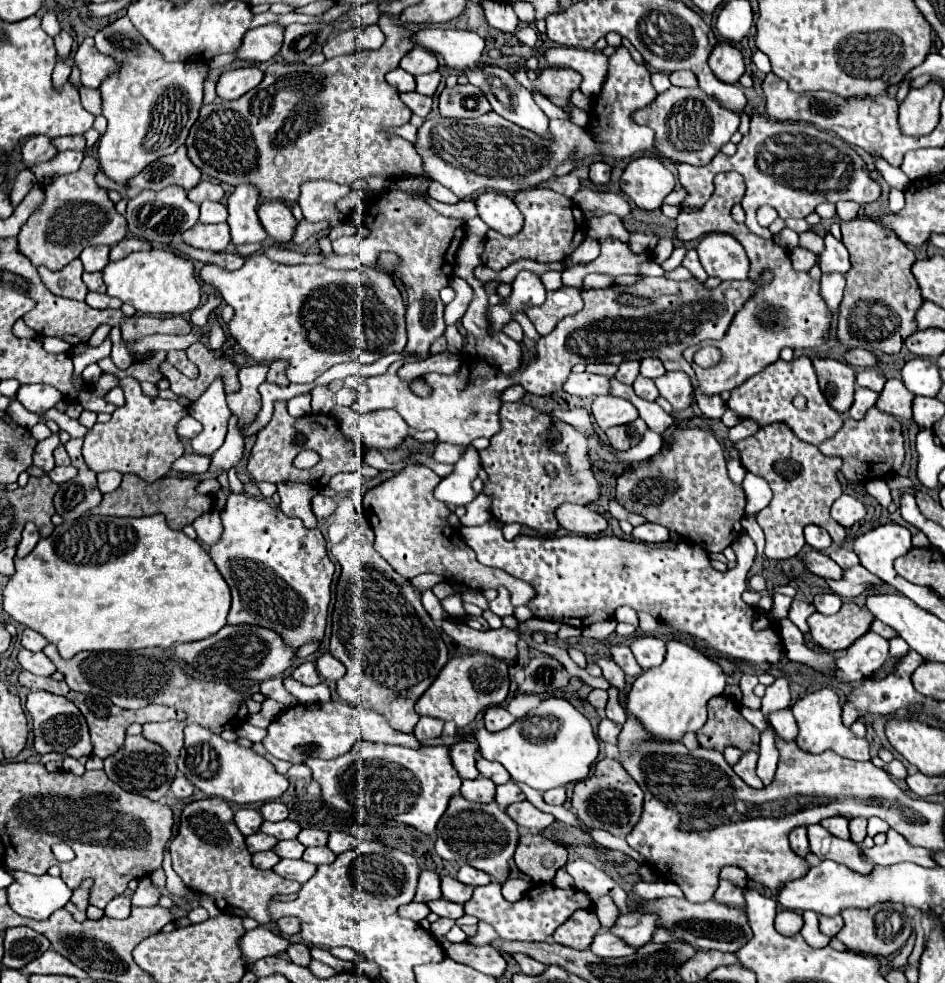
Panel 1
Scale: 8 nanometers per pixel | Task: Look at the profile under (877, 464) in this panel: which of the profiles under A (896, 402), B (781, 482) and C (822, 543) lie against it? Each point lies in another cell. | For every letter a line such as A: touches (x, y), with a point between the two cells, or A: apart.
A: touches (888, 413)
B: touches (833, 455)
C: apart

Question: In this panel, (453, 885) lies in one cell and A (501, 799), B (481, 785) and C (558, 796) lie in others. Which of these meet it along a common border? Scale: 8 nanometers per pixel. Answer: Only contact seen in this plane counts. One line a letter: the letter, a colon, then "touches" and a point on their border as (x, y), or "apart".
A: apart
B: apart
C: apart

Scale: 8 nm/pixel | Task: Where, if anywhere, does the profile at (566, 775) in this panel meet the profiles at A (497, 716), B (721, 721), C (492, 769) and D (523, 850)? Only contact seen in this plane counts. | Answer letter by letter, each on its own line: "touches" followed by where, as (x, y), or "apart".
A: touches (500, 729)
B: apart
C: touches (499, 763)
D: apart

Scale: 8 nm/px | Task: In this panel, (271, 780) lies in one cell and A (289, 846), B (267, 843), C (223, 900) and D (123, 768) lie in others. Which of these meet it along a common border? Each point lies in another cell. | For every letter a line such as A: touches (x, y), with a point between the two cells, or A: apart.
A: apart
B: apart
C: touches (219, 797)
D: touches (176, 766)

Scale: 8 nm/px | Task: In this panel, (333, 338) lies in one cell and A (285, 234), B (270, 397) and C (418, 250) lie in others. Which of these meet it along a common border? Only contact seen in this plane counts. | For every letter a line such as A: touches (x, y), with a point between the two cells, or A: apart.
A: apart
B: touches (299, 383)
C: touches (406, 327)

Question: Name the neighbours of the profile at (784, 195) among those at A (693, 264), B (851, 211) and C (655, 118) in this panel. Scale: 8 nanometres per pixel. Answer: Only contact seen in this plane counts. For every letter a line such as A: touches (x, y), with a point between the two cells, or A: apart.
A: apart
B: touches (851, 201)
C: touches (697, 166)

